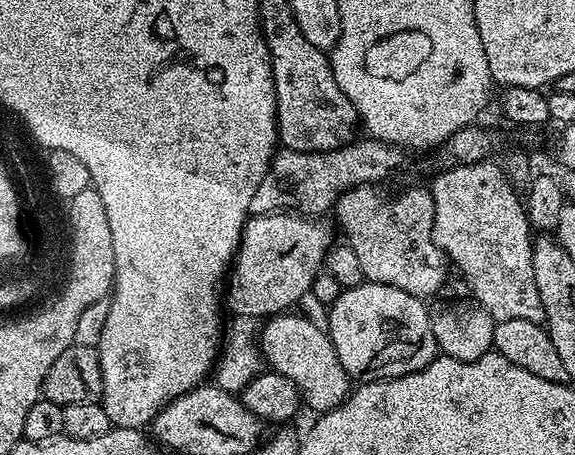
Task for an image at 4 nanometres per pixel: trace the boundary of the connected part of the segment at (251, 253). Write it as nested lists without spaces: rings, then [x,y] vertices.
[[[255,212],[248,217],[247,222],[243,225],[243,235],[239,241],[239,249],[235,251],[235,257],[231,264],[229,277],[225,282],[225,306],[232,311],[232,315],[240,318],[249,318],[252,320],[266,320],[276,314],[282,314],[290,311],[294,302],[299,302],[304,297],[305,299],[310,295],[311,285],[315,277],[324,269],[327,261],[327,251],[333,245],[333,238],[331,238],[331,230],[323,223],[323,220],[316,220],[311,216],[304,216],[298,212]]]

